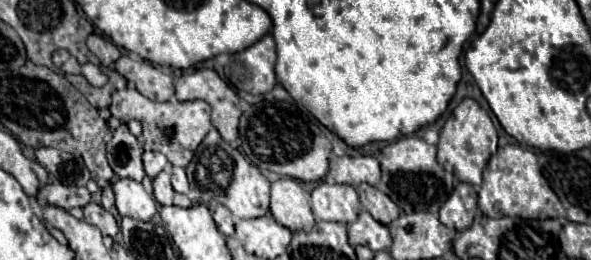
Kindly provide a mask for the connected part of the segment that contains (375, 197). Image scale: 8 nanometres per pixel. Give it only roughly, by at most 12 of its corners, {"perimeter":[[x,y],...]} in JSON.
{"perimeter":[[358,185],[364,209],[388,225],[400,209],[376,187]]}

